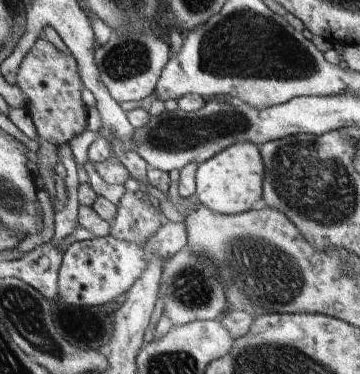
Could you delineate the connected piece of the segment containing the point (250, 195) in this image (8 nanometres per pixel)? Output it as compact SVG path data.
M252 142L235 143L196 170L196 193L201 203L222 215L236 215L250 211L264 193L265 166L260 145Z

